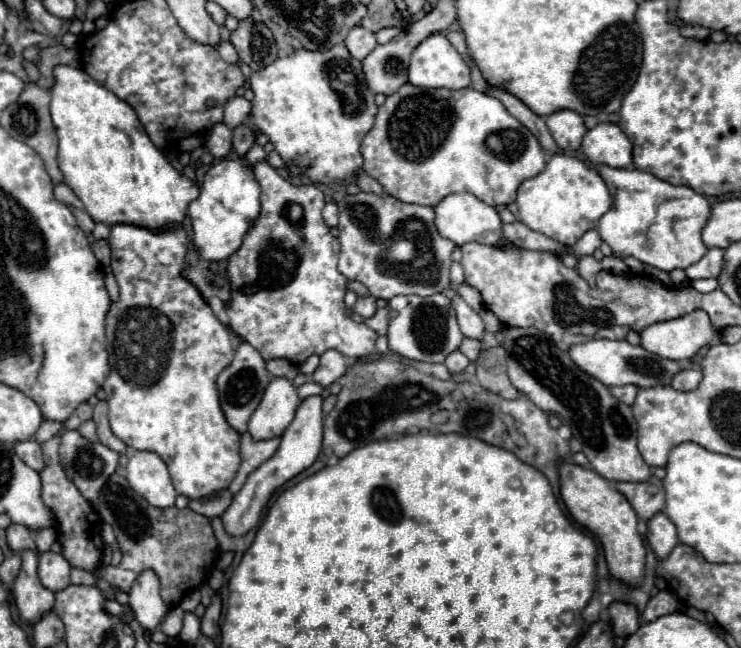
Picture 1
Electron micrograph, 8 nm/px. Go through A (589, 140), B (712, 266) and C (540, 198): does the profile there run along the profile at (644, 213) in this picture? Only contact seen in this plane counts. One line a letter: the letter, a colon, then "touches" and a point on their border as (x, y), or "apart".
A: touches (610, 165)
B: touches (696, 261)
C: touches (607, 189)

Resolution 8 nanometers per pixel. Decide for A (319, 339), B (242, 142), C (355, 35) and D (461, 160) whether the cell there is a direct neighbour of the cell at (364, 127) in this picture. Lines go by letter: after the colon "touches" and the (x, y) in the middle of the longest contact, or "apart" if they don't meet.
A: touches (314, 183)
B: touches (249, 128)
C: touches (350, 53)
D: touches (364, 137)

